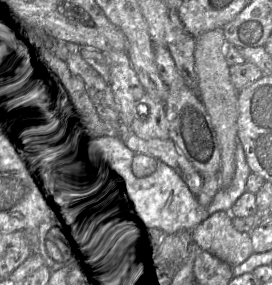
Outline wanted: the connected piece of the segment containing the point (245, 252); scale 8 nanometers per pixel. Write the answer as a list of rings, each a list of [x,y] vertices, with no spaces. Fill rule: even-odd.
[[[217,211],[191,232],[198,248],[209,251],[231,266],[247,260],[254,252],[250,233],[239,232],[233,226],[232,215]]]

